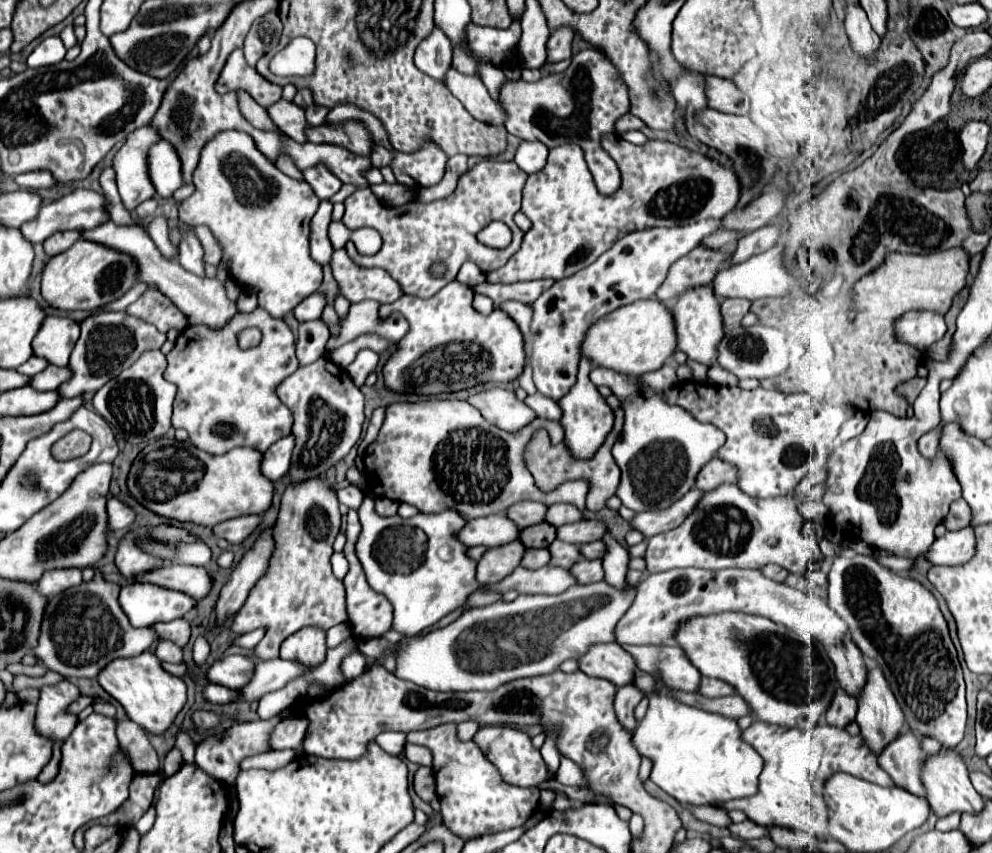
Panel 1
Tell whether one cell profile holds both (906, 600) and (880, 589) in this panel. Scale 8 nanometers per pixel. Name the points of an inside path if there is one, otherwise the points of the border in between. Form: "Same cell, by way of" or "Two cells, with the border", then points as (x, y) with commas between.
Same cell, by way of (895, 586)

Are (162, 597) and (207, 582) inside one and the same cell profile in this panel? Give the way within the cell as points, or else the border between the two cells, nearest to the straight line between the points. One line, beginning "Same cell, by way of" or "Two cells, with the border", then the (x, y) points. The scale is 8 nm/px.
Two cells, with the border (143, 583), (151, 582), (163, 585), (166, 588), (179, 590), (180, 592), (185, 592), (186, 594), (188, 594), (188, 596), (193, 596), (198, 601)

